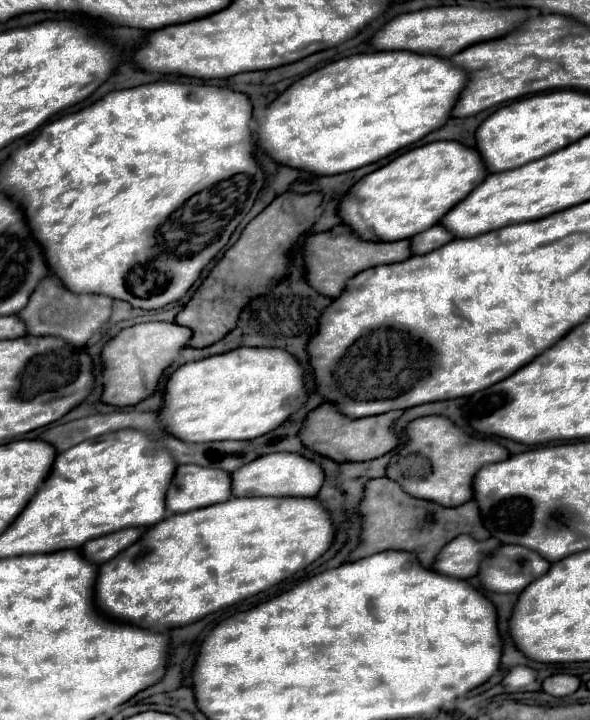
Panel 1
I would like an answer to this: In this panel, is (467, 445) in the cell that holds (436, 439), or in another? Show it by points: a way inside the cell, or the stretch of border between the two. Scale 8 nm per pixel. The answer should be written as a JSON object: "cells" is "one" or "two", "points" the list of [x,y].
{"cells":"one","points":[[452,440]]}

